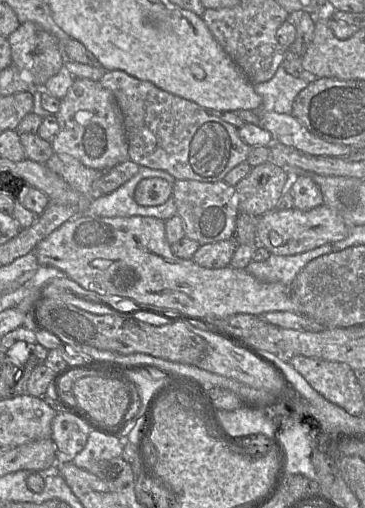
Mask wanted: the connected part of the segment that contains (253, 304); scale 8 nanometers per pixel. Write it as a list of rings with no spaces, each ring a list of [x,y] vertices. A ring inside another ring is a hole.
[[[100,217],[68,220],[35,247],[38,263],[60,269],[83,288],[120,296],[168,311],[218,319],[235,314],[297,312],[290,287],[262,282],[245,269],[208,269],[176,257],[166,238],[165,221],[155,217]]]

